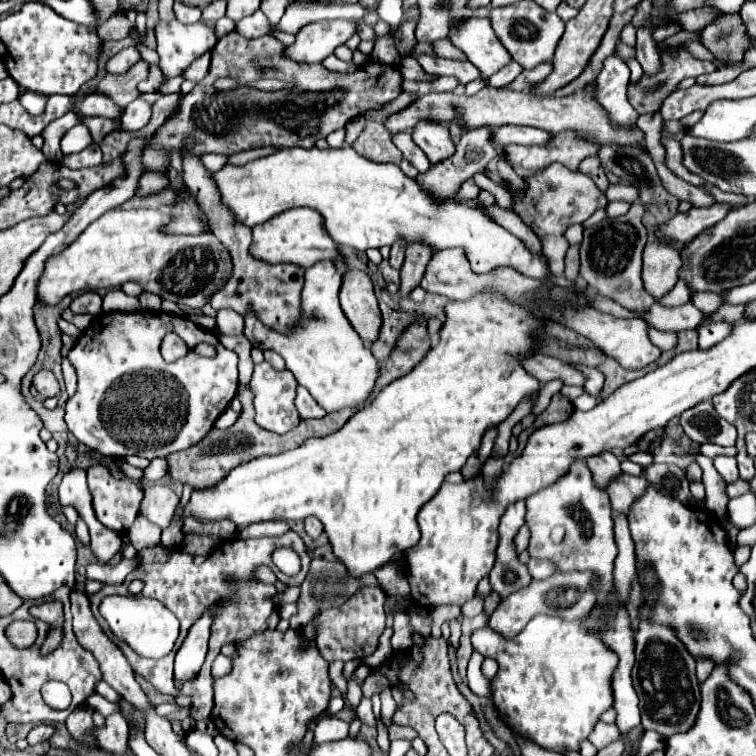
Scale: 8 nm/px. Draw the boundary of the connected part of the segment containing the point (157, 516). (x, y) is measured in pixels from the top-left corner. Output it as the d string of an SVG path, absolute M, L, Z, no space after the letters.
M152 486L144 490L144 500L140 506L140 514L150 522L166 528L170 524L170 516L178 506L178 496L168 486Z

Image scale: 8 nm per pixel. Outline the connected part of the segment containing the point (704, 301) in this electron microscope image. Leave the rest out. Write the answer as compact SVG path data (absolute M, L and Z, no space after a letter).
M698 292L692 296L692 304L704 312L704 314L712 314L722 306L722 294L714 294L714 292Z

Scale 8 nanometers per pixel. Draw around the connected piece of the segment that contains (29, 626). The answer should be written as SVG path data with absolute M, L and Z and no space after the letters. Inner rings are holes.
M14 621L6 630L6 636L16 648L28 648L36 640L36 624L33 621Z

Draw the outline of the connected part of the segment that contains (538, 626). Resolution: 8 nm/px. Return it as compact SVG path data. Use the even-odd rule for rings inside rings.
M538 614L514 638L504 638L488 626L470 636L480 654L498 662L498 672L490 680L492 708L498 718L514 734L558 754L580 752L582 740L592 734L600 714L614 704L612 674L618 666L618 654L604 644L598 632L586 628L588 616L568 622Z

